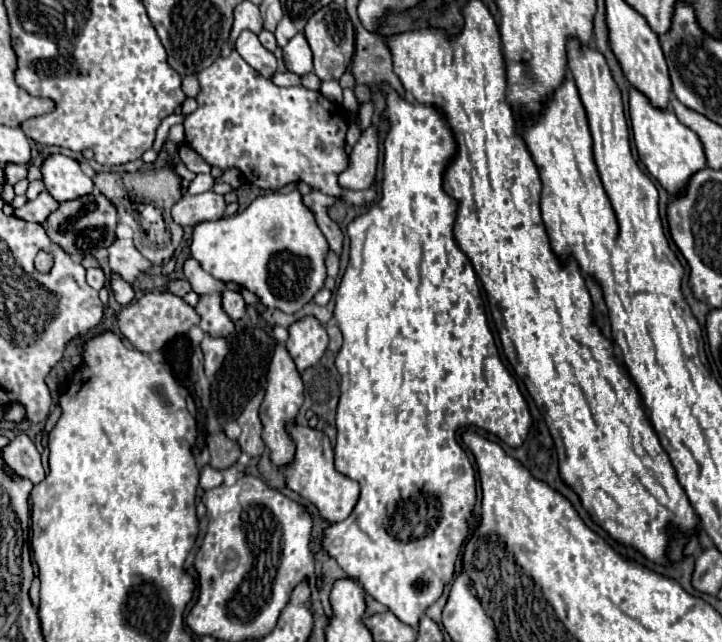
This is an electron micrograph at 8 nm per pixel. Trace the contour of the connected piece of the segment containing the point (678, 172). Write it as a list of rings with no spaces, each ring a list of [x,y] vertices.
[[[636,88],[630,90],[630,120],[636,150],[646,170],[664,186],[670,196],[682,194],[688,188],[690,178],[706,168],[706,154],[700,138],[696,138],[696,134],[672,114],[672,110],[654,108]]]

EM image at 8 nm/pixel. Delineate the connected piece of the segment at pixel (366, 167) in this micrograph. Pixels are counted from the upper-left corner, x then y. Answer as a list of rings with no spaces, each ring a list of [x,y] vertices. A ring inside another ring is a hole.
[[[368,128],[350,152],[348,168],[338,176],[338,184],[346,190],[366,190],[372,186],[378,162],[378,136]]]

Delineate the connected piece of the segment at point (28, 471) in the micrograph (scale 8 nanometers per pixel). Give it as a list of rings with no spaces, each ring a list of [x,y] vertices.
[[[18,434],[6,448],[2,448],[4,461],[17,475],[38,484],[44,480],[44,468],[40,462],[40,452],[26,434]]]

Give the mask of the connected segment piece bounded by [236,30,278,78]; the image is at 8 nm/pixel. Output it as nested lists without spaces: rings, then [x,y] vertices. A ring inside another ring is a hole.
[[[244,30],[244,32],[238,36],[238,40],[236,40],[236,50],[238,50],[238,54],[240,54],[252,68],[256,68],[264,78],[272,78],[272,76],[274,76],[276,66],[278,66],[276,56],[260,44],[260,40],[258,40],[256,34],[252,34],[250,30]]]

